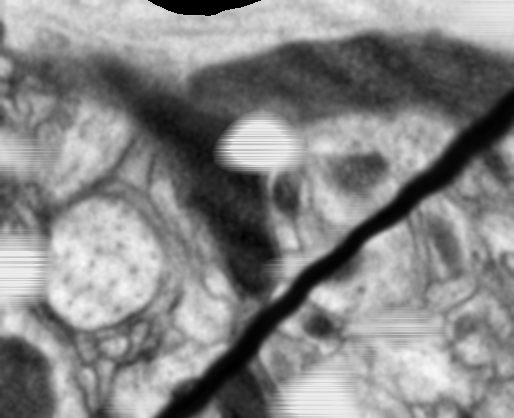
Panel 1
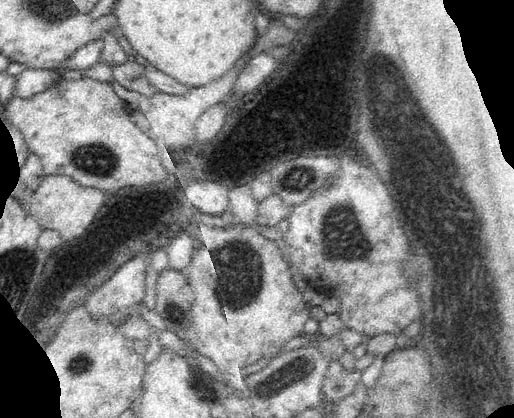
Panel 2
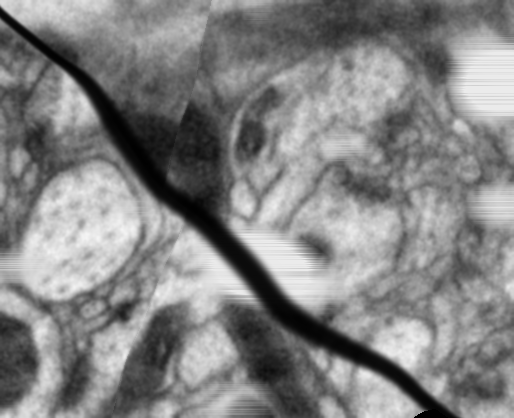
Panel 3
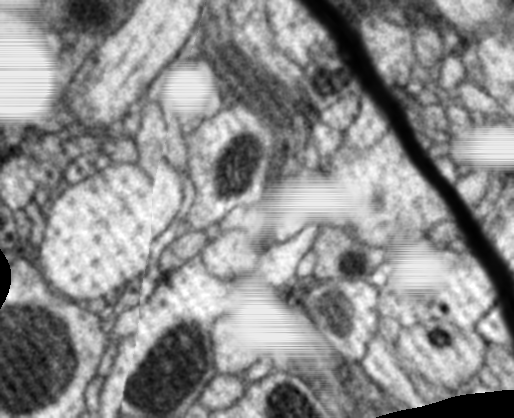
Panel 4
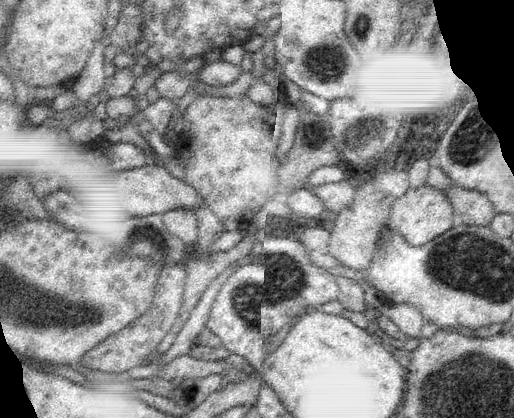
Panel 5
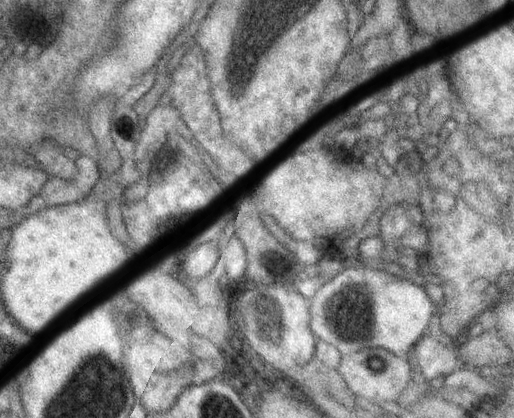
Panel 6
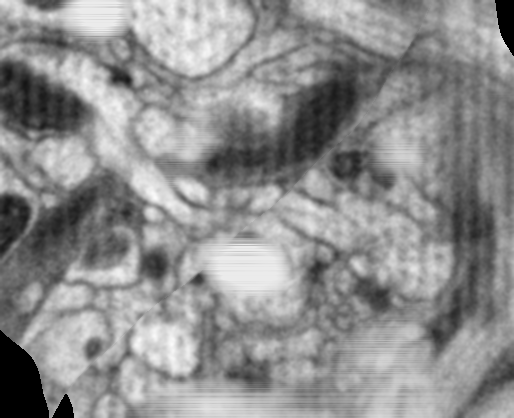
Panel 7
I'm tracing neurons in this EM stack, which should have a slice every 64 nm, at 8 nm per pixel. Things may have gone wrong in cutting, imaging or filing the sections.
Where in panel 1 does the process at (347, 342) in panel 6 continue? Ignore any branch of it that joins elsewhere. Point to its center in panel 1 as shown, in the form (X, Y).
(420, 368)

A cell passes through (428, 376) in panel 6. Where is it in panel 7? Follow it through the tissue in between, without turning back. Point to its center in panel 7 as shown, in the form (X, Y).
(137, 386)

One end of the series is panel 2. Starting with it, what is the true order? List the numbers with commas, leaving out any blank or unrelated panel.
2, 1, 3, 7, 4, 5, 6

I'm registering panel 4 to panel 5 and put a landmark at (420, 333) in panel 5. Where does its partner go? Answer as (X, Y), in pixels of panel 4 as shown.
(111, 329)

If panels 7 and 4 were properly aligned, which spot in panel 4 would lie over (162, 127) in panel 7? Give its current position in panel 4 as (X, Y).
(225, 241)

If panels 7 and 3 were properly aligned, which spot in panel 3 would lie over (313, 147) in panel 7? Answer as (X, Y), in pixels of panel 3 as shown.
(207, 139)

